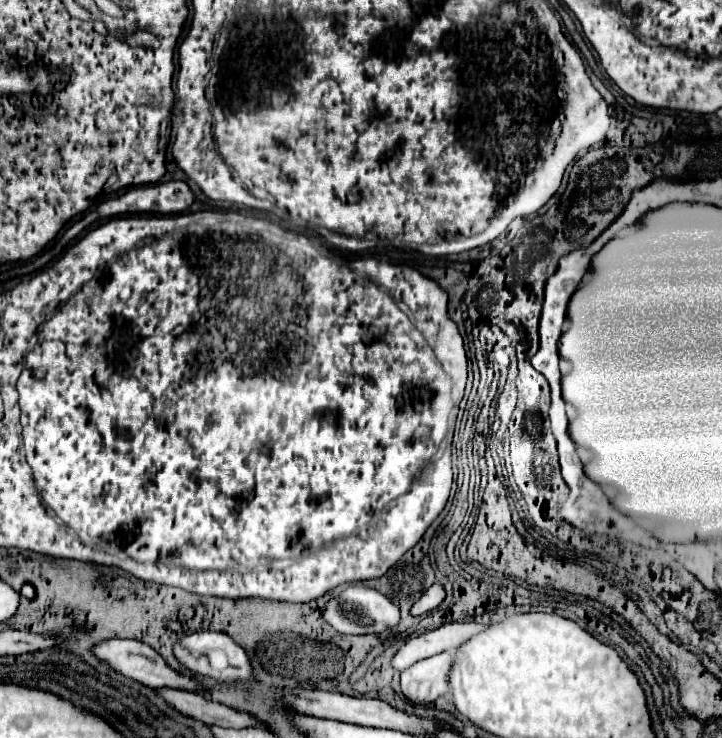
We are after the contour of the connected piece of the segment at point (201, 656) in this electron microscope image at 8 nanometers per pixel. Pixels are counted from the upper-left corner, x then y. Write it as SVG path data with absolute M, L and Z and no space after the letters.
M195 632L175 644L175 656L181 664L201 676L213 676L217 682L247 680L251 676L251 664L245 650L221 632Z

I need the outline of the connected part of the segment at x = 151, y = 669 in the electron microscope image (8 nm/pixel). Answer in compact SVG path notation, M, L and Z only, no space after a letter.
M107 640L107 642L101 642L99 646L93 648L95 656L105 660L109 666L113 666L117 672L133 678L133 680L139 680L143 682L145 686L151 686L151 688L177 688L177 690L187 690L187 692L201 692L201 686L199 686L199 680L193 678L193 676L185 676L185 674L179 674L177 670L169 668L165 664L165 660L147 644L143 642L137 642L137 640Z

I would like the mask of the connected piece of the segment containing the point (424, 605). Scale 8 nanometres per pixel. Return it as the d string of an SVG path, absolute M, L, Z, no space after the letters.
M435 582L435 584L413 604L411 614L413 614L413 616L423 616L423 614L435 610L435 608L443 602L443 598L445 598L445 588L443 588L441 582Z

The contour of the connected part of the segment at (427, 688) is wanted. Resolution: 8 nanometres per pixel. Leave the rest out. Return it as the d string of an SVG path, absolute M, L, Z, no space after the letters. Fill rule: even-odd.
M443 652L423 662L413 664L401 674L403 694L415 704L435 702L439 696L449 692L449 672L451 672L451 652ZM411 672L411 674L409 674Z

